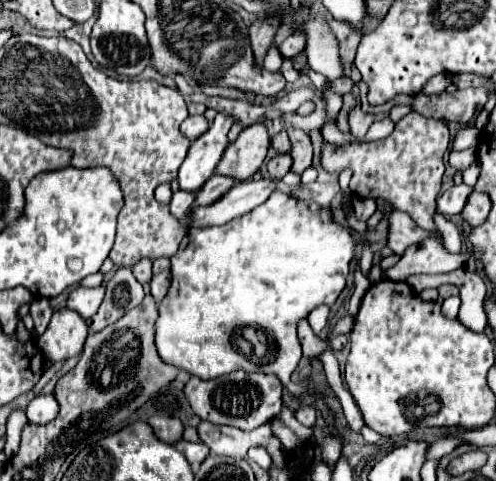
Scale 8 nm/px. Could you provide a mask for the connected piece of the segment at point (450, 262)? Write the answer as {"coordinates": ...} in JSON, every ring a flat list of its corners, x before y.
{"coordinates":[[431,237,431,241,423,241,423,245,413,245,407,249,397,265,387,271,387,275,389,279,405,279,417,273,449,273,463,267,465,261,467,255,451,255,443,245,439,245,439,241,435,241,435,237]]}

